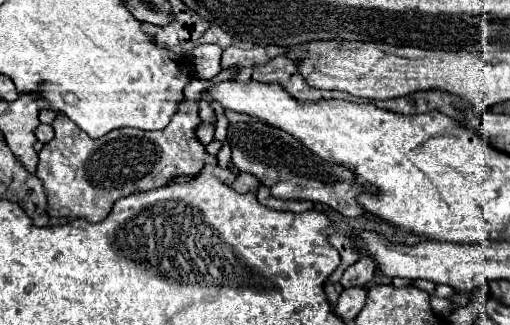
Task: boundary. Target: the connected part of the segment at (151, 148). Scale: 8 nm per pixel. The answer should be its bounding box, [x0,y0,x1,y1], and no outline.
[36,79,216,223]

